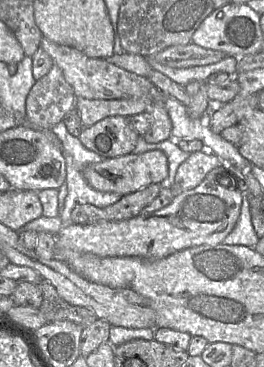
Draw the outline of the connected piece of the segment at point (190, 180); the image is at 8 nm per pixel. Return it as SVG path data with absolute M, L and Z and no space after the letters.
M208 150L191 153L177 169L171 187L174 196L197 187L211 170L221 165L223 161Z

